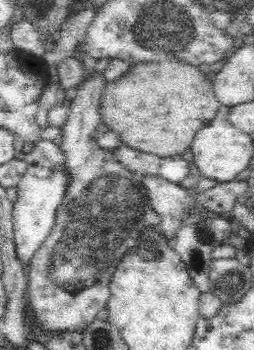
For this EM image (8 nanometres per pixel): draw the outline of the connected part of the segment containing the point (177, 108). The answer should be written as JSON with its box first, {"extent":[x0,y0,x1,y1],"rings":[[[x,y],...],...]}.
{"extent":[99,59,220,157],"rings":[[[168,59],[134,63],[120,78],[106,82],[99,113],[101,124],[116,133],[122,144],[167,157],[188,150],[196,132],[216,118],[220,106],[206,72],[182,59]]]}

